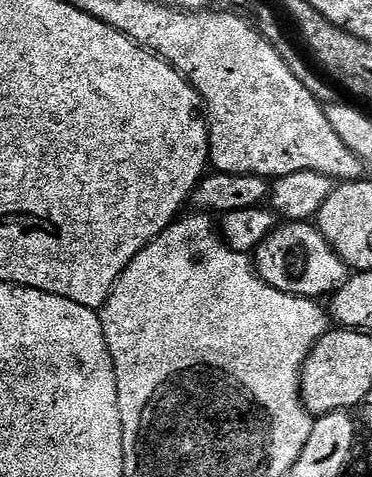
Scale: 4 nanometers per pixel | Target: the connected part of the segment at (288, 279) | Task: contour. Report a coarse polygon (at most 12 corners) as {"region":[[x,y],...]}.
{"region":[[308,221],[274,224],[251,260],[275,291],[328,298],[350,266]]}

